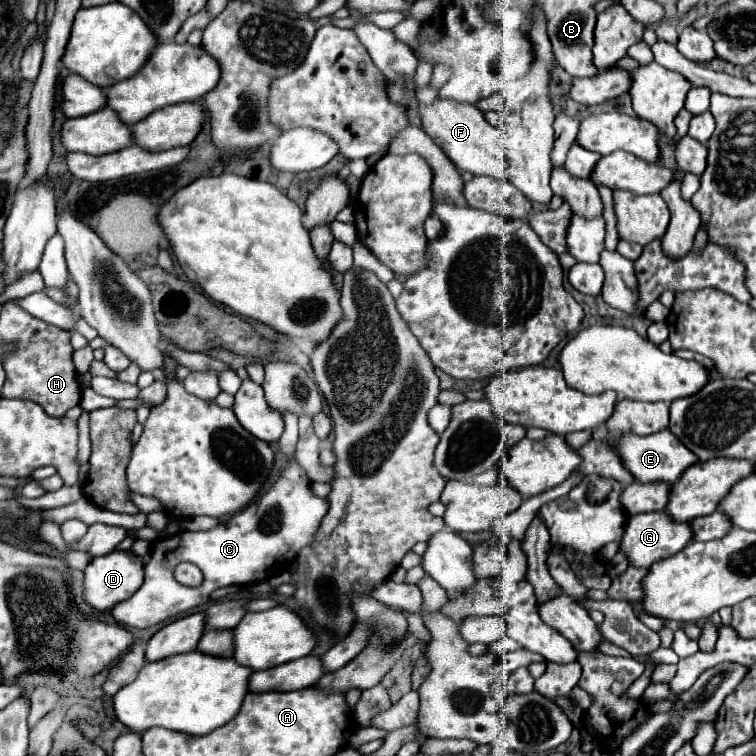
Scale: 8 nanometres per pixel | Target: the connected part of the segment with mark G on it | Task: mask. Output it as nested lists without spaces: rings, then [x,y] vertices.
[[[649,512],[649,514],[637,514],[637,516],[629,518],[629,522],[625,526],[625,534],[621,538],[619,550],[625,552],[631,566],[649,568],[653,562],[663,560],[671,554],[677,554],[691,538],[693,538],[693,534],[691,534],[689,524],[669,522],[669,516],[663,514],[663,512]]]

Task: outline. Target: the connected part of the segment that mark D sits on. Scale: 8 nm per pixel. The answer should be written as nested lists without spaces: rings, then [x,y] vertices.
[[[113,550],[111,554],[97,556],[89,562],[85,568],[85,580],[83,580],[83,600],[95,610],[95,612],[111,612],[117,602],[123,602],[125,598],[131,598],[135,590],[143,584],[143,560],[133,556],[131,552],[119,552]]]

